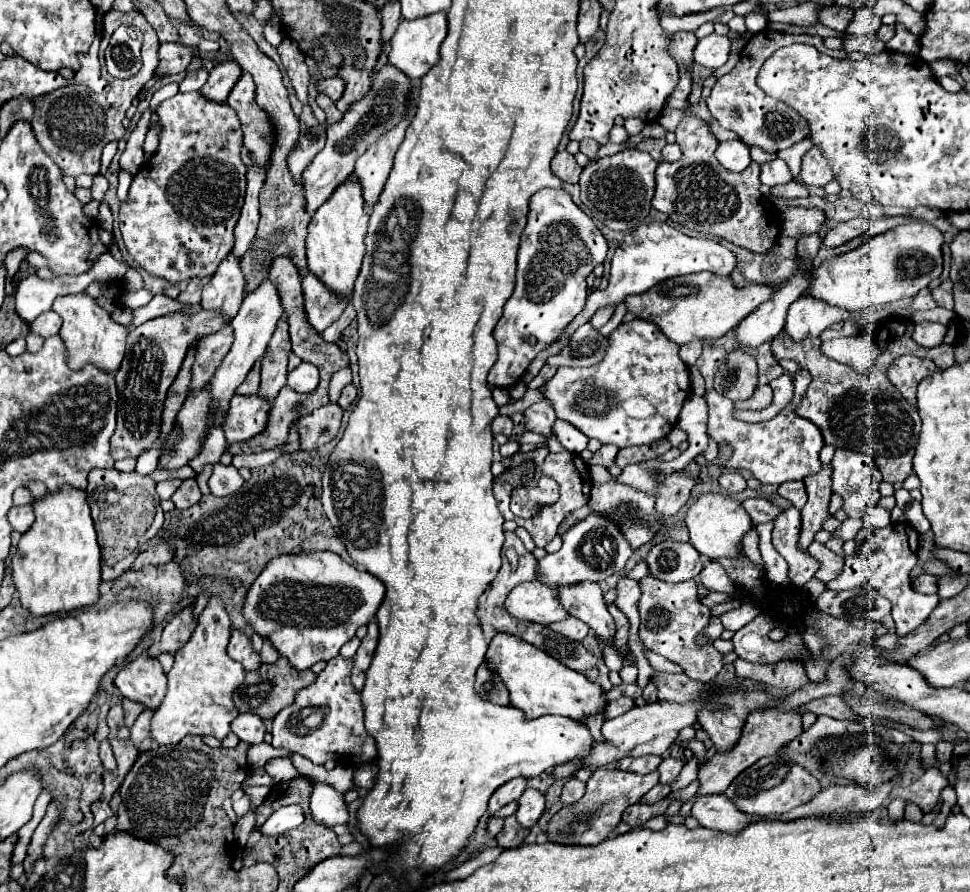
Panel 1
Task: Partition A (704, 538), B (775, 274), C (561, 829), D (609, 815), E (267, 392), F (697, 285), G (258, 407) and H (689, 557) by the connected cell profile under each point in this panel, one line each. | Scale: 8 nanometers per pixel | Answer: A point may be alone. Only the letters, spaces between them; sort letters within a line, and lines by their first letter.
A
B
C D
E
F
G
H

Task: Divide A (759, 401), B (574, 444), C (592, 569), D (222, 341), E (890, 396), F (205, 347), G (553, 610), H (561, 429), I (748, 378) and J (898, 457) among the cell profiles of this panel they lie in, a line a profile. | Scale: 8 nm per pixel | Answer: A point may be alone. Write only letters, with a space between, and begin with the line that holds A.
A
B H
C
D F
E J
G
I

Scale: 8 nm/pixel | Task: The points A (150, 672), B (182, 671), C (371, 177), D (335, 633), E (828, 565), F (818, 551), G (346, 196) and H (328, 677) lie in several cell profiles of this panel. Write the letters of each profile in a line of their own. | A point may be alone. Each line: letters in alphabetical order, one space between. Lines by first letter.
A
B
C
D
E F
G
H

